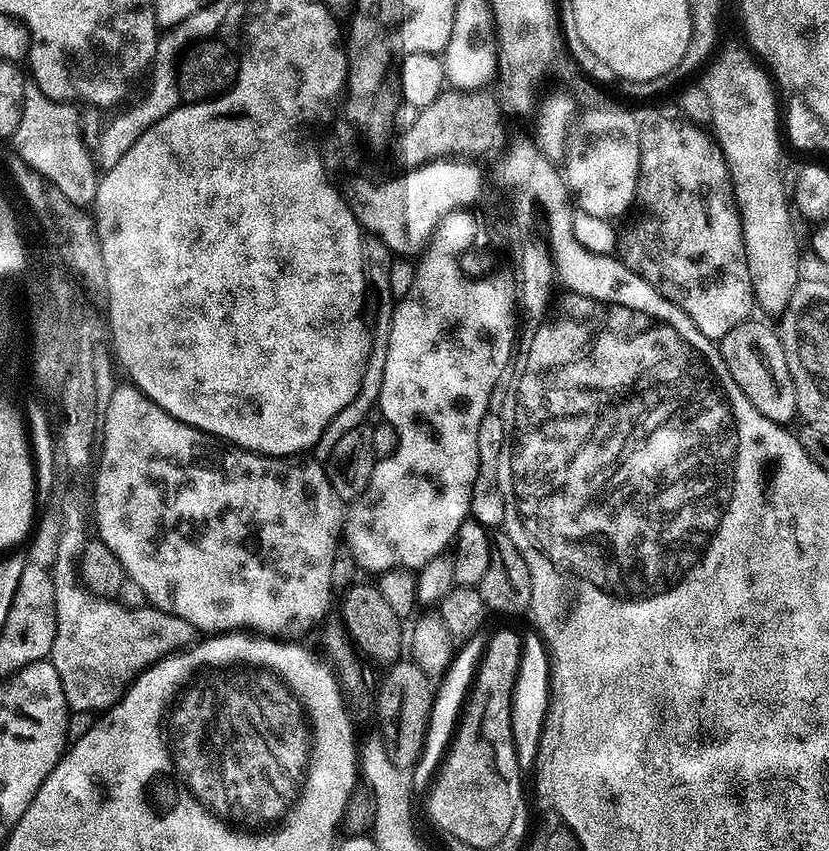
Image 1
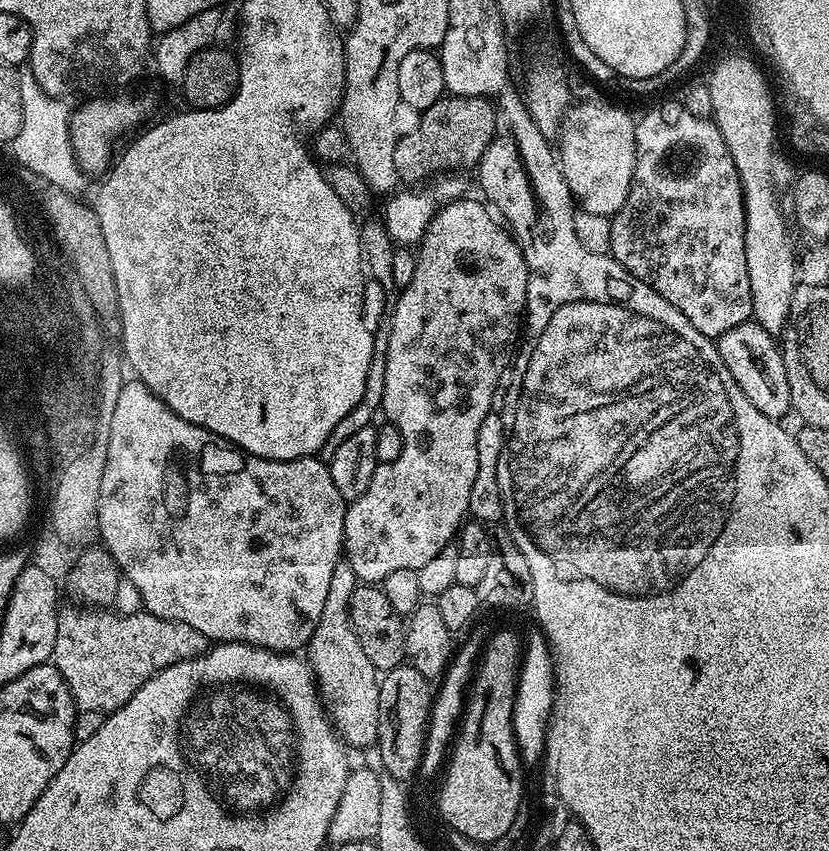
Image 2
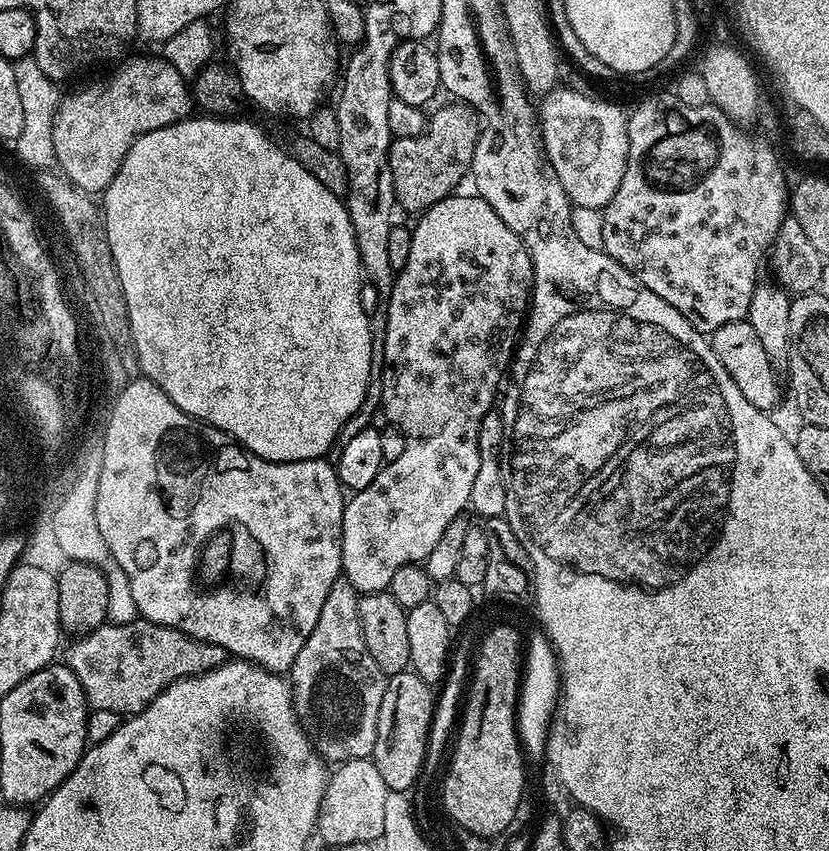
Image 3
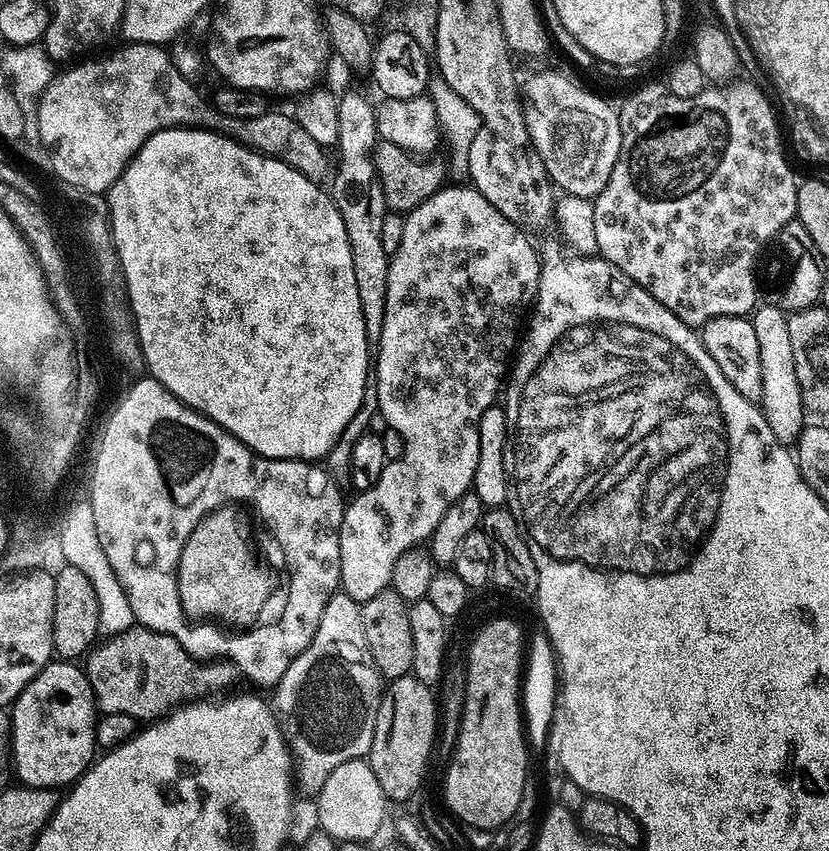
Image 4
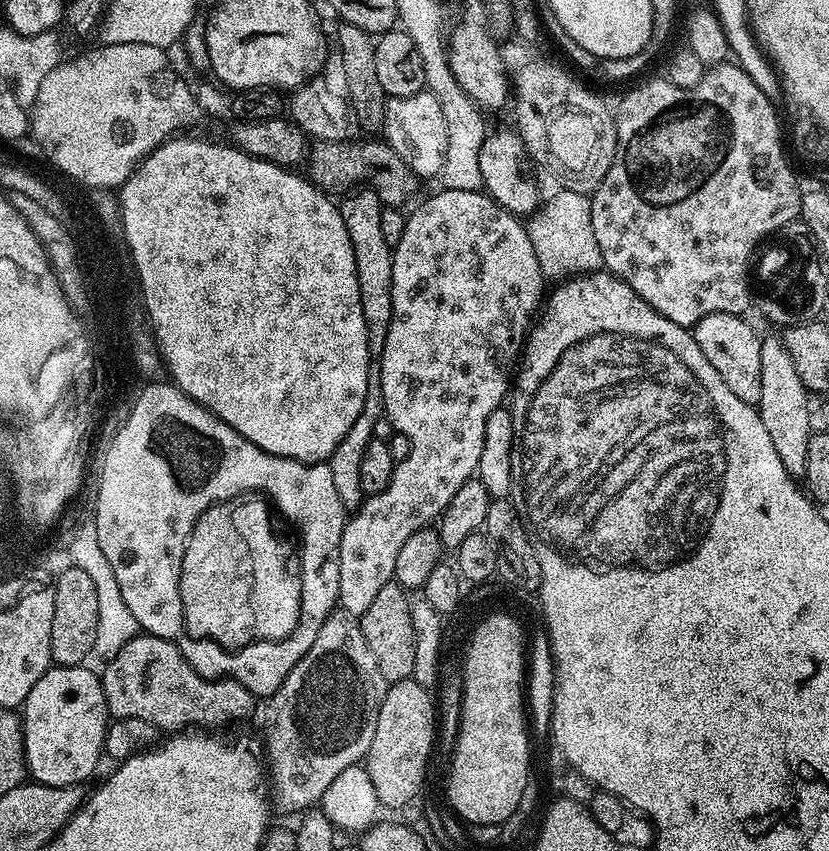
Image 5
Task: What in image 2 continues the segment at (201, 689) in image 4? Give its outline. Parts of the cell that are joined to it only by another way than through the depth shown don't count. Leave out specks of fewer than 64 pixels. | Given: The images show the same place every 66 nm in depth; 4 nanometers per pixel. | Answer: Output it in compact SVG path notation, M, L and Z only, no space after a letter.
M75 607L61 611L51 663L62 674L81 713L117 712L155 672L203 656L210 647L210 641L198 634L194 626L186 626L186 622L158 618L143 610L122 616L115 610Z

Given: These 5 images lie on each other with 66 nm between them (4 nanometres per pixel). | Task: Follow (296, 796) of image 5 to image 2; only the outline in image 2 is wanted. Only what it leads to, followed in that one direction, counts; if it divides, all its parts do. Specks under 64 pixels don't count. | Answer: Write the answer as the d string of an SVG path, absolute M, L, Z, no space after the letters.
M341 558L334 566L334 575L326 589L326 606L322 606L322 618L318 618L318 626L306 645L306 663L316 677L319 691L325 697L336 696L336 712L340 715L338 735L341 741L349 749L367 750L375 745L378 734L380 680L370 658L366 658L358 642L358 634L350 622L350 598L354 598L357 587L354 566L350 566L346 558Z

